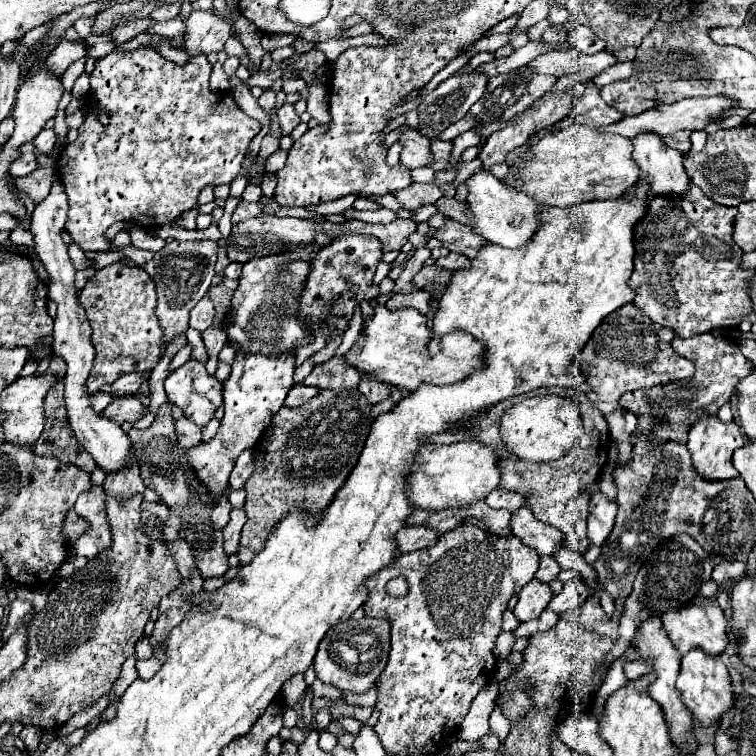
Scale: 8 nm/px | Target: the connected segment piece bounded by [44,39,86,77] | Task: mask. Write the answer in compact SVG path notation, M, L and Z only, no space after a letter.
M62 39L52 51L48 61L44 61L44 65L48 65L48 69L52 69L52 73L56 73L56 77L60 77L72 63L74 59L82 59L86 55L86 47L84 41L66 41Z

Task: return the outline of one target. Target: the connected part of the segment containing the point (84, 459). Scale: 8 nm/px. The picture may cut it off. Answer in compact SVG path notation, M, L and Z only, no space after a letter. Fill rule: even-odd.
M60 357L50 359L48 371L56 373L60 379L46 395L46 403L44 403L46 427L40 439L32 445L32 449L38 455L54 455L64 463L74 463L84 471L92 473L96 467L95 461L80 447L76 437L70 435L70 425L66 419L66 407L64 407L64 369L66 369L64 359Z

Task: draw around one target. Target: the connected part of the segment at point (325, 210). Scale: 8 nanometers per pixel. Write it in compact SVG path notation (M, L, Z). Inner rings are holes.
M346 195L346 197L340 197L336 201L328 201L328 203L320 203L316 207L305 207L310 211L318 211L322 215L344 215L348 209L352 209L352 203L356 201L356 195Z

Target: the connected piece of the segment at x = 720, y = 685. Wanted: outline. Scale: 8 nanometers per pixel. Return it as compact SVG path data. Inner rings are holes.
M692 649L688 655L682 657L680 663L680 675L676 681L676 689L680 691L680 697L684 699L684 705L688 705L692 717L696 723L710 727L720 725L722 715L732 707L734 703L734 691L732 691L732 677L720 657L708 657L702 649Z

